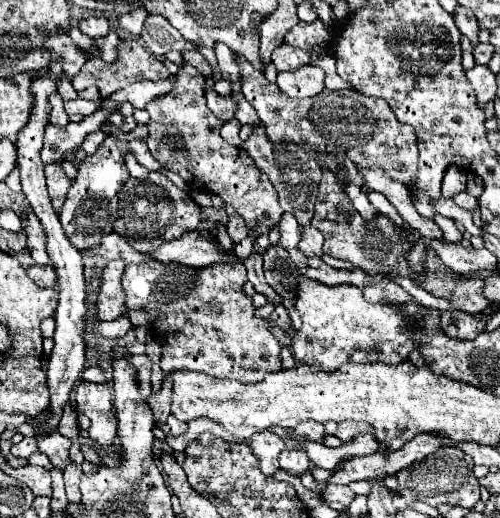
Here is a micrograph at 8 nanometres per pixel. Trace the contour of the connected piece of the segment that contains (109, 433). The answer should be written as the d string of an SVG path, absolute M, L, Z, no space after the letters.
M82 381L77 386L74 393L74 401L76 403L76 411L86 415L90 419L90 429L88 429L88 435L90 439L96 441L102 446L109 446L113 443L114 438L117 435L117 419L113 414L114 409L112 400L112 389L108 383L88 383L88 381Z

